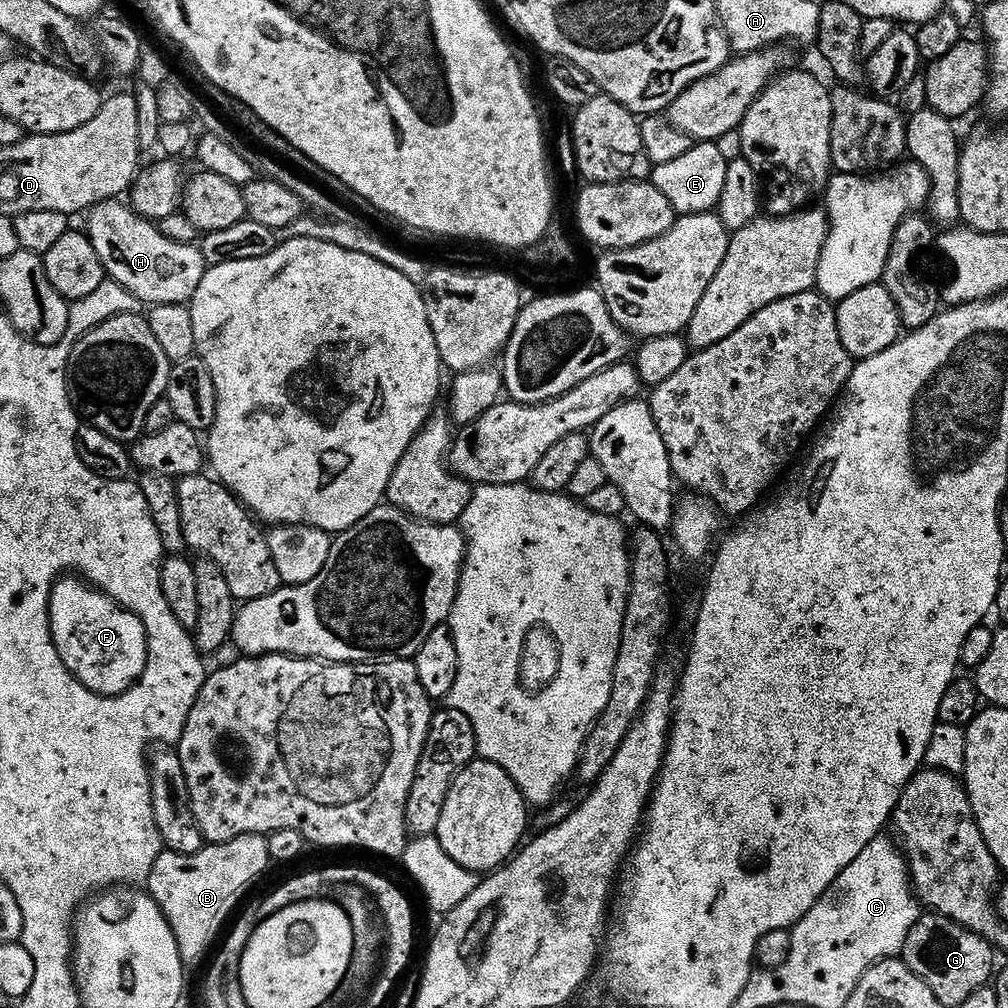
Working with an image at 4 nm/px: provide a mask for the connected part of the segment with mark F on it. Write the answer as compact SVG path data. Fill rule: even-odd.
M75 575L58 579L53 586L49 598L49 622L52 642L56 644L61 662L77 682L97 697L120 696L127 692L129 681L139 681L144 668L146 672L149 667L150 639L140 618ZM127 672L130 680L126 682L123 676Z

